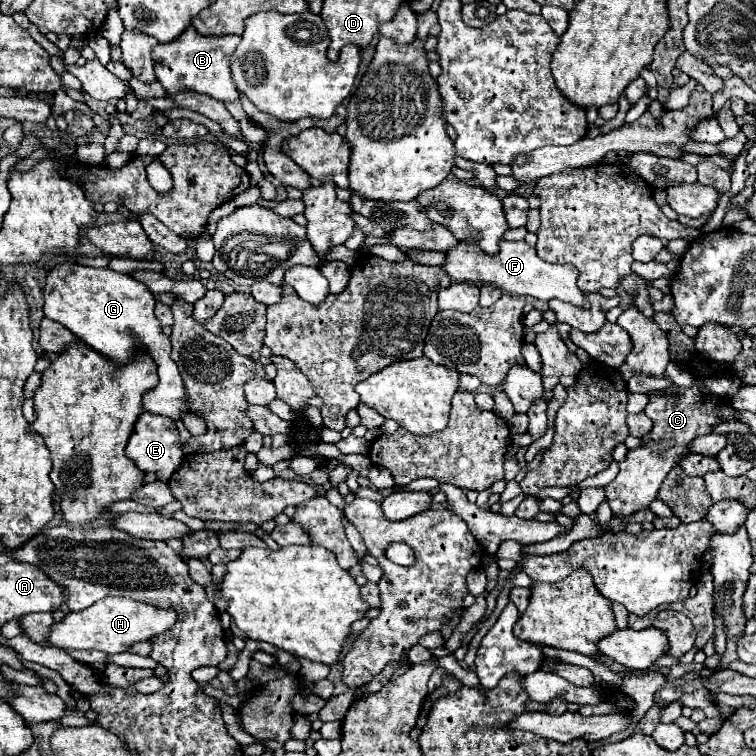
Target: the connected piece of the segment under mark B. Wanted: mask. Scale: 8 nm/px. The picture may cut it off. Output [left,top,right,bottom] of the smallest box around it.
[152,28,240,102]

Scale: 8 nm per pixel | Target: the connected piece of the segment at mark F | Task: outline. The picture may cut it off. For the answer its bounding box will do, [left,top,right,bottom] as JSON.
[444,240,586,306]

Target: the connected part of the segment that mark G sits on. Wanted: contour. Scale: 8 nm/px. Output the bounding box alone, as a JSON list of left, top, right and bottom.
[44,264,194,420]

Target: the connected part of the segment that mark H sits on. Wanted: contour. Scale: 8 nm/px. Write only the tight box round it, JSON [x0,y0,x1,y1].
[50,598,178,654]

